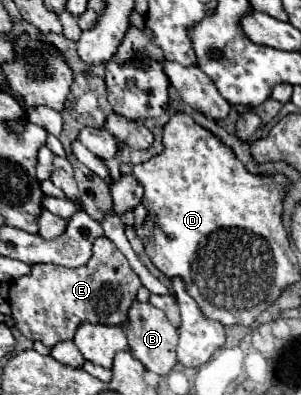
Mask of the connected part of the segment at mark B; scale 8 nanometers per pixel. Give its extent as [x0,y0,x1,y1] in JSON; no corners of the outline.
[127,300,179,376]

